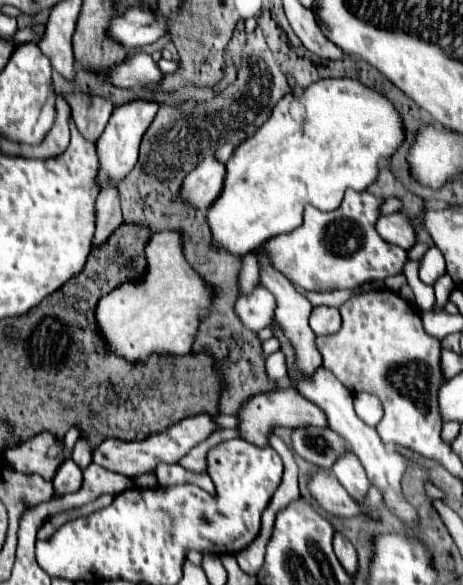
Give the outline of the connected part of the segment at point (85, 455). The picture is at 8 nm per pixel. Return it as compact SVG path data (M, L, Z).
M80 438L80 440L74 444L72 460L78 462L78 466L82 466L82 470L84 470L84 468L92 462L92 446L90 446L90 442L86 442L84 438Z

